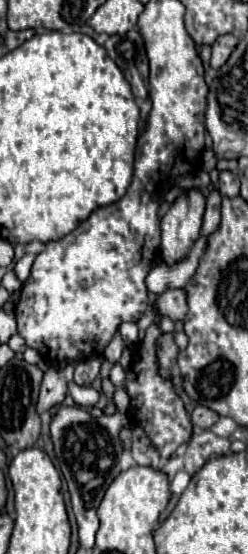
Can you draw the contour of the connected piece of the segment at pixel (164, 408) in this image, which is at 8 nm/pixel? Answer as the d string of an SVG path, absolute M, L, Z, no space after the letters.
M156 325L148 327L146 337L144 337L142 345L138 347L140 361L134 361L130 365L130 371L126 373L126 389L128 389L128 395L130 395L130 411L128 411L130 419L132 421L134 421L134 417L138 419L136 423L140 427L144 427L146 435L152 439L160 457L166 459L166 457L172 457L174 451L190 439L192 423L190 423L190 417L184 409L180 397L174 393L172 383L164 381L156 371L156 339L158 339L160 333L162 331Z

